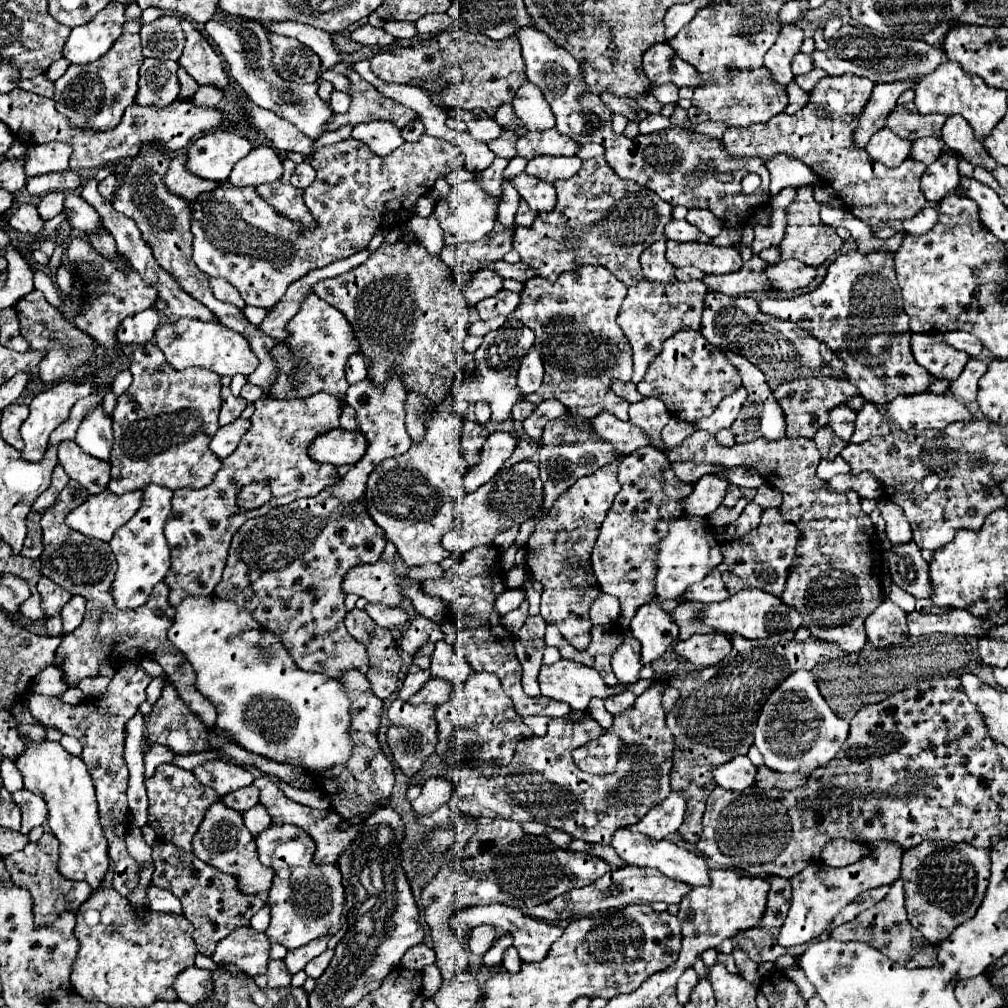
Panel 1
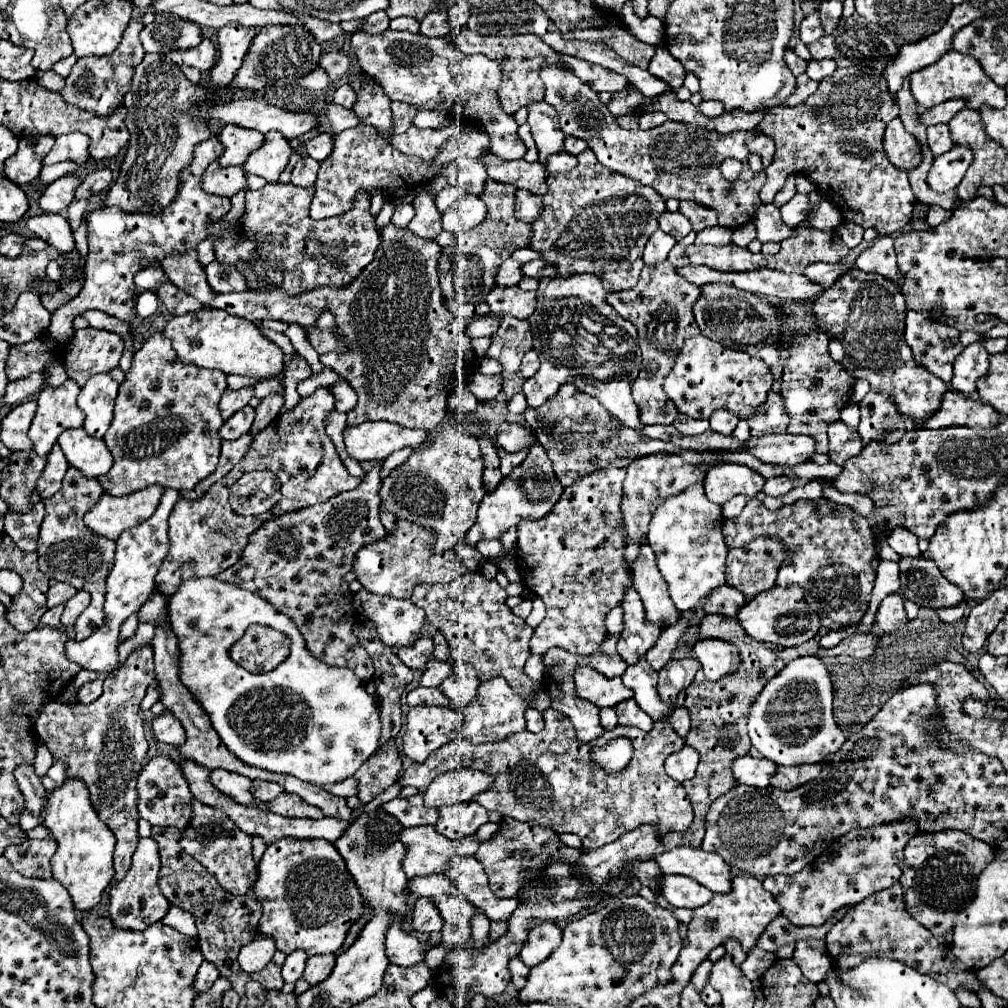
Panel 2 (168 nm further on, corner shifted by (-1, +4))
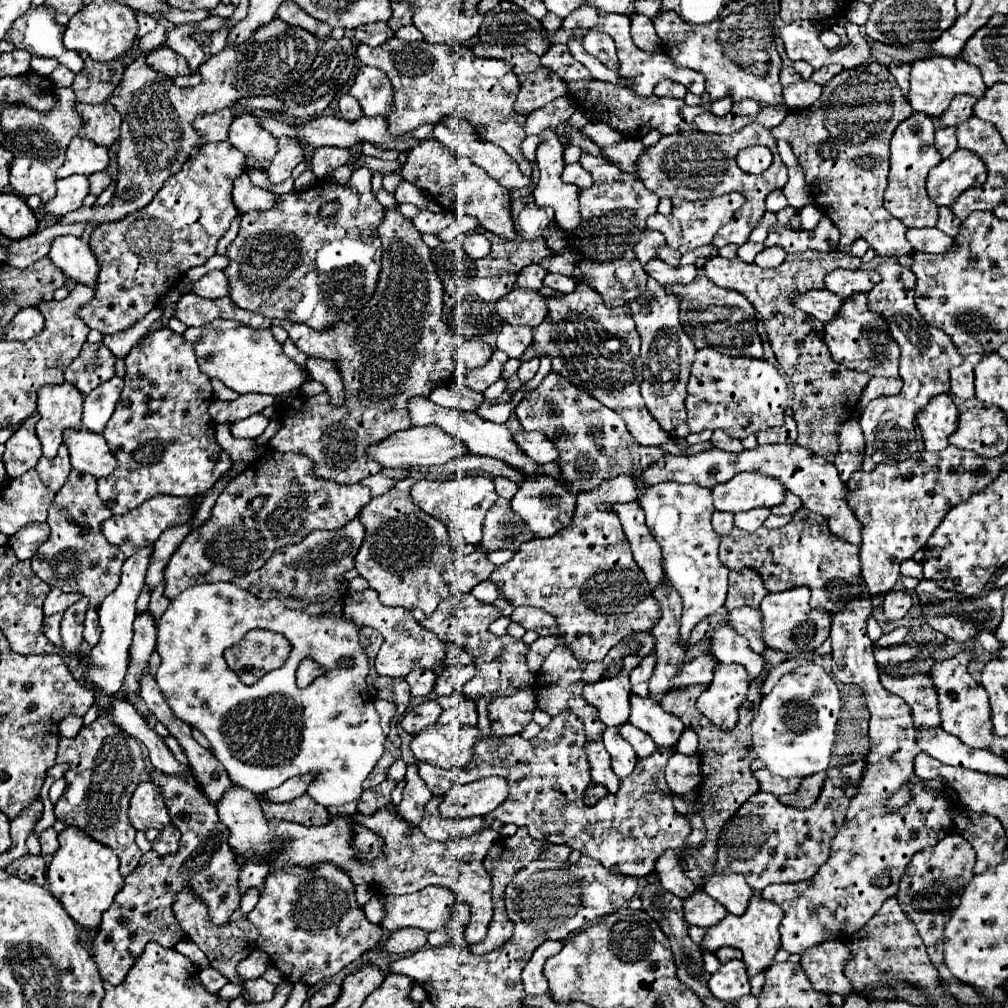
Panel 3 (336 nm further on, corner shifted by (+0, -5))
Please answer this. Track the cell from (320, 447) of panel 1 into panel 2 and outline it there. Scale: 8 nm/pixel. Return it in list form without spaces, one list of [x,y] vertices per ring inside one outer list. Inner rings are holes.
[[[366,422],[344,430],[346,450],[358,462],[382,462],[400,448],[418,450],[426,438],[426,430],[404,428],[392,422]]]

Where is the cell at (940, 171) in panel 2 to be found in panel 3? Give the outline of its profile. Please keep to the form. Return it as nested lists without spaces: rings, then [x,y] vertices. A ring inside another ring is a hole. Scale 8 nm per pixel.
[[[957,149],[929,171],[927,193],[941,207],[949,207],[965,189],[981,185],[987,177],[985,163],[967,149]]]

